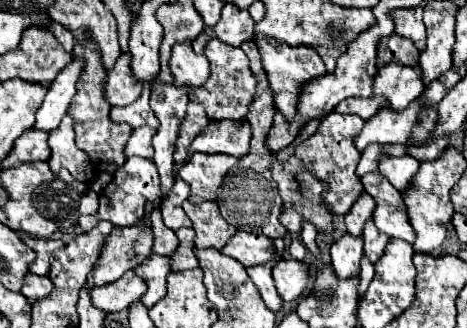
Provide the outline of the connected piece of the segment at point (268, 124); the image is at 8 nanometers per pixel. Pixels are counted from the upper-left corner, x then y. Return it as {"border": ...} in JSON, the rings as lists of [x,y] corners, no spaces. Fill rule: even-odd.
{"border":[[[246,40],[240,46],[246,56],[250,58],[252,64],[252,72],[256,72],[258,78],[258,86],[256,86],[256,100],[252,102],[252,112],[246,116],[246,120],[252,124],[252,148],[248,152],[248,156],[242,156],[238,160],[238,164],[228,172],[228,176],[224,178],[224,184],[220,186],[220,192],[216,196],[216,204],[220,208],[220,214],[238,230],[246,230],[252,234],[264,234],[268,238],[284,238],[288,234],[288,230],[280,224],[280,214],[284,210],[284,202],[278,194],[278,184],[272,178],[272,164],[276,160],[276,156],[270,152],[270,148],[266,146],[266,136],[272,128],[274,122],[274,114],[276,114],[276,104],[274,104],[274,96],[270,90],[270,82],[268,76],[264,72],[262,66],[262,54],[256,48],[256,44],[252,40]]]}

